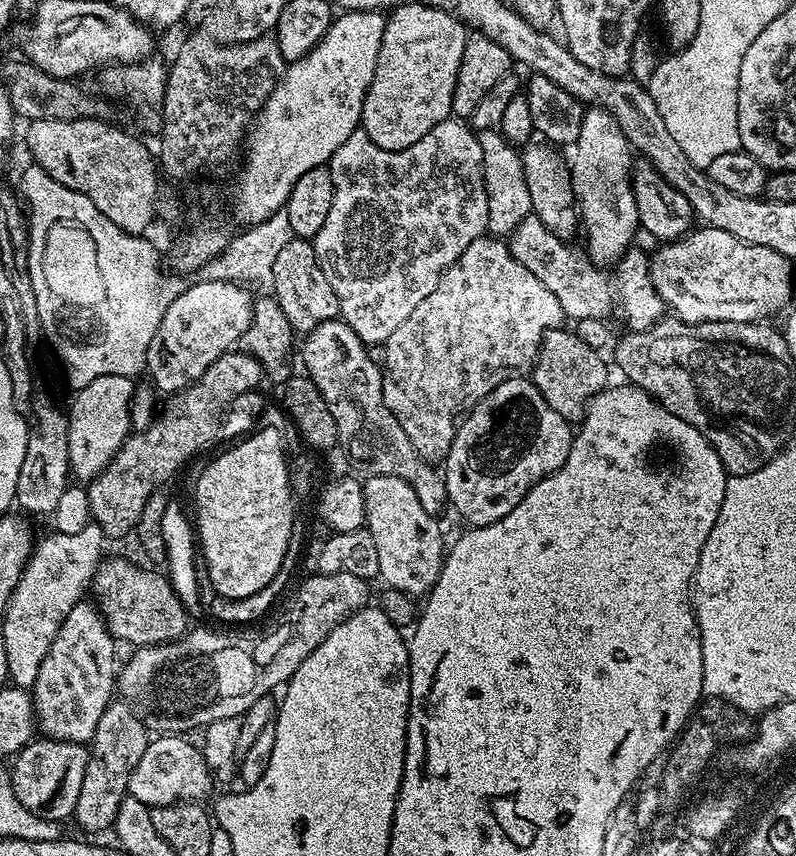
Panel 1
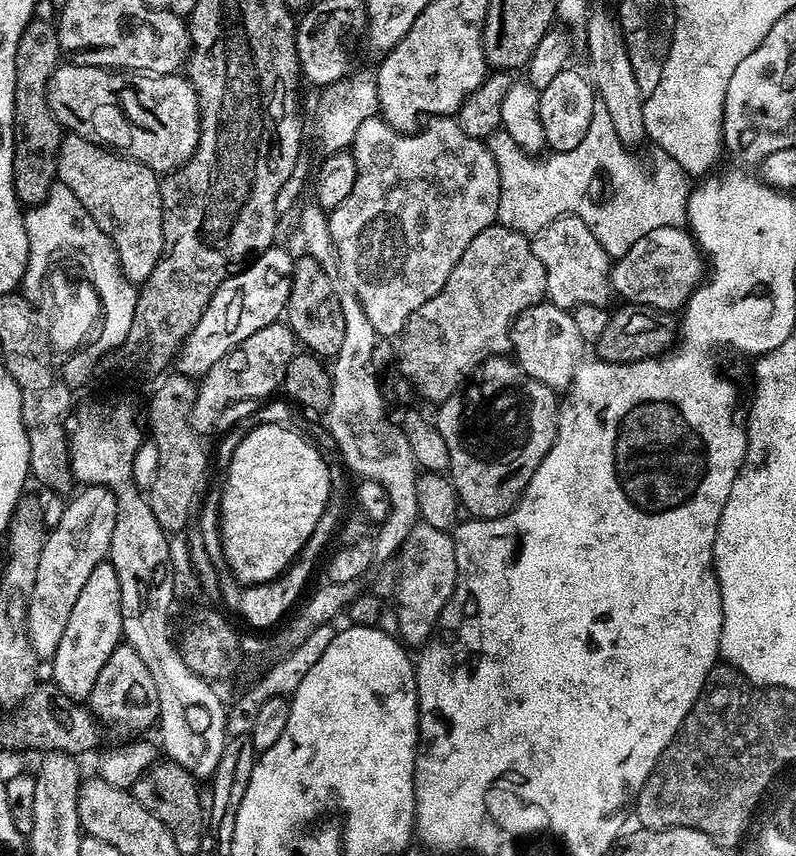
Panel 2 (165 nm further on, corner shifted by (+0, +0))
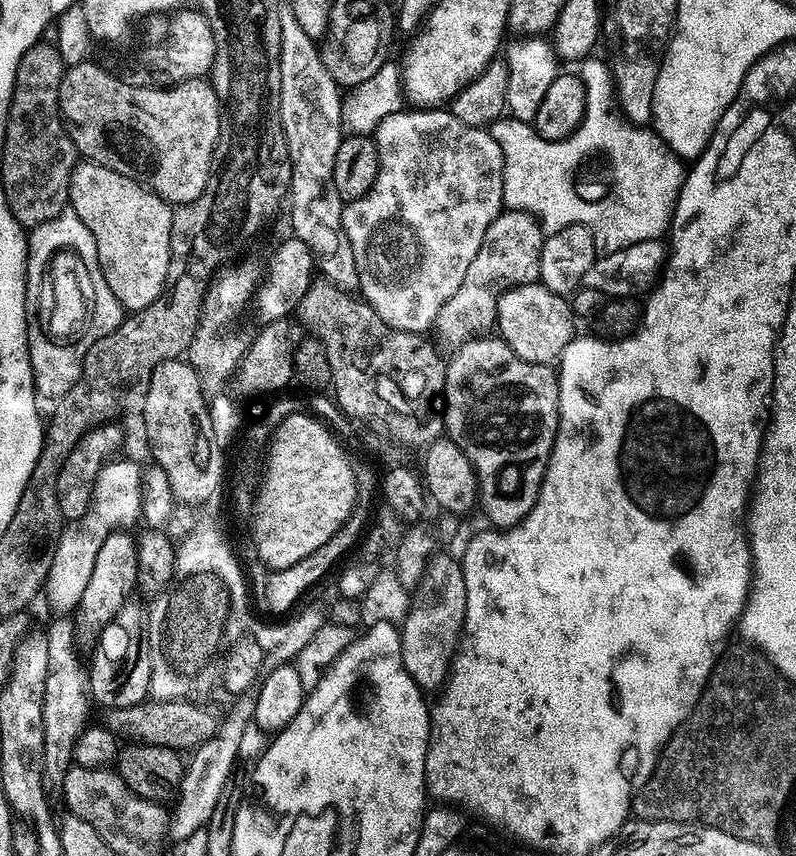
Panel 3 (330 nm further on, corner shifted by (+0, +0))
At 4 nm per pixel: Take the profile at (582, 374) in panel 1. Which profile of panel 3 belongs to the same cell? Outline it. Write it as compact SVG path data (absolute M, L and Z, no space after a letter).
M542 283L517 284L505 288L496 299L496 323L499 339L505 340L526 362L552 364L559 361L566 346L574 339L574 315L571 303L561 293L551 292Z

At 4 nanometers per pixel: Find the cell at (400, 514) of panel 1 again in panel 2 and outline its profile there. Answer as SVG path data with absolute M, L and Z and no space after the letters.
M417 522L400 547L399 560L400 572L395 573L394 593L394 611L400 627L398 636L405 645L423 646L436 631L442 610L456 588L454 542L448 532L434 530L434 526Z

